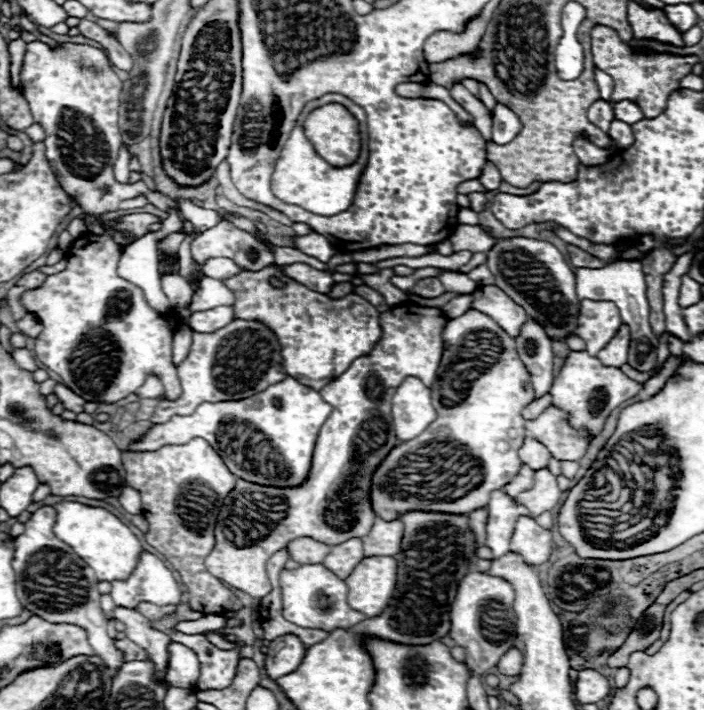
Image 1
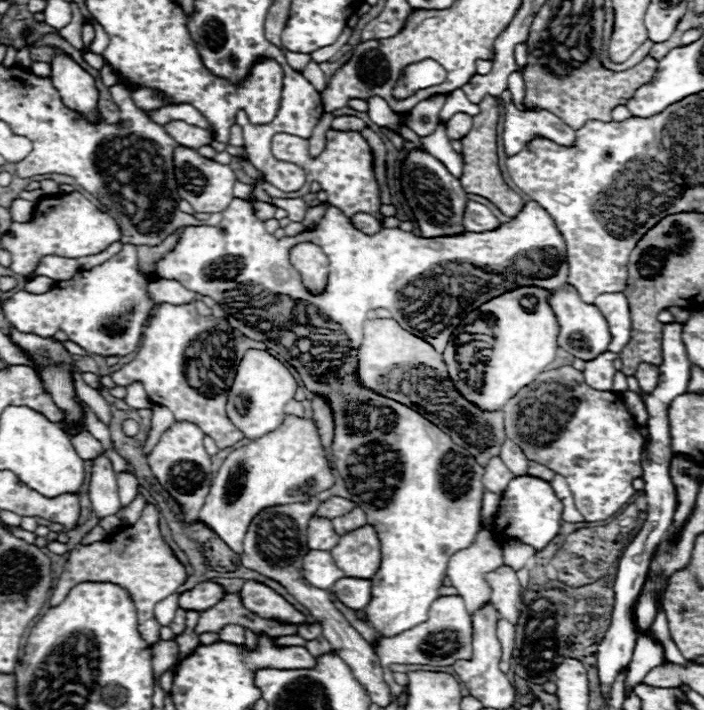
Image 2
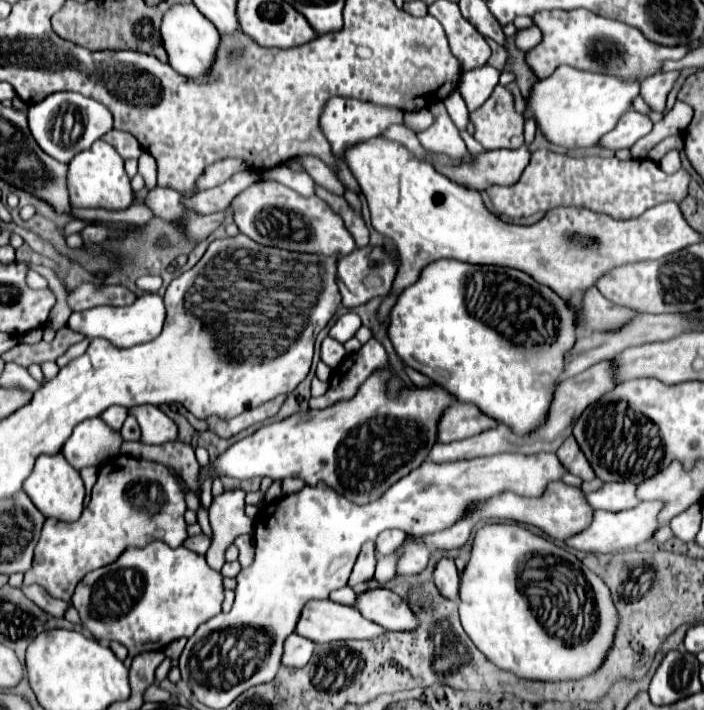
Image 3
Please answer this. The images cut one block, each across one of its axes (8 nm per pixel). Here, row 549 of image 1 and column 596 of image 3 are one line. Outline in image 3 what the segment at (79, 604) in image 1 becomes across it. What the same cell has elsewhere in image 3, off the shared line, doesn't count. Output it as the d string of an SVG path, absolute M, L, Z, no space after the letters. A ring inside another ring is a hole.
M584 8L570 12L566 10L538 12L534 16L534 24L542 30L544 38L536 48L532 48L526 54L526 62L532 66L538 78L548 78L562 64L590 72L606 72L622 78L634 76L646 78L656 74L664 60L680 60L684 54L688 54L688 48L668 48L652 44L638 28L598 16Z

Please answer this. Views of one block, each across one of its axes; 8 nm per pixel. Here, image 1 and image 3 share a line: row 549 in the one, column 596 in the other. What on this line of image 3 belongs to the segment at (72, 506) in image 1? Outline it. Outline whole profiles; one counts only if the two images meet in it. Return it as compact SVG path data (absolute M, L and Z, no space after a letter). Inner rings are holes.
M560 66L556 72L540 80L532 88L526 118L534 118L544 136L558 146L592 146L610 132L620 116L632 108L632 100L640 94L640 80L622 80L618 76L584 72L572 66Z

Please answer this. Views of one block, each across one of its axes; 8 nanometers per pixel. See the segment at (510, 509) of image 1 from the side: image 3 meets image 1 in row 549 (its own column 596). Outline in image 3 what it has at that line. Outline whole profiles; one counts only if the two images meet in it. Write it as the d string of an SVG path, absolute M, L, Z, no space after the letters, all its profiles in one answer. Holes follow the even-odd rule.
M606 482L596 492L586 494L586 502L594 510L600 508L600 510L608 510L608 512L620 512L620 510L628 510L628 508L638 506L638 498L634 492L636 492L636 484Z

